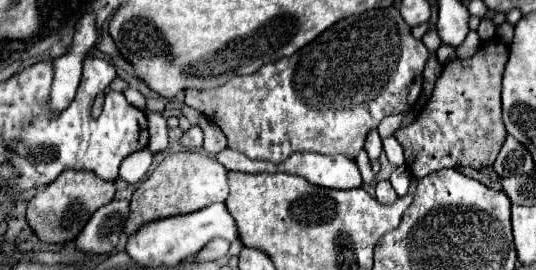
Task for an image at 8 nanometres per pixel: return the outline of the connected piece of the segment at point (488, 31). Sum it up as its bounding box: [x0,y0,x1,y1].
[477,19,496,42]

